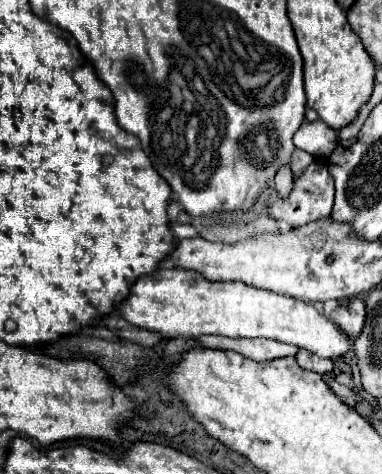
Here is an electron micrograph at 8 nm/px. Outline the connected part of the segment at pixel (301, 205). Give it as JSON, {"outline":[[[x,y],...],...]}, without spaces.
{"outline":[[[314,162],[294,180],[292,194],[282,200],[272,196],[270,216],[290,226],[302,226],[312,220],[328,218],[334,206],[334,180],[324,162]]]}

